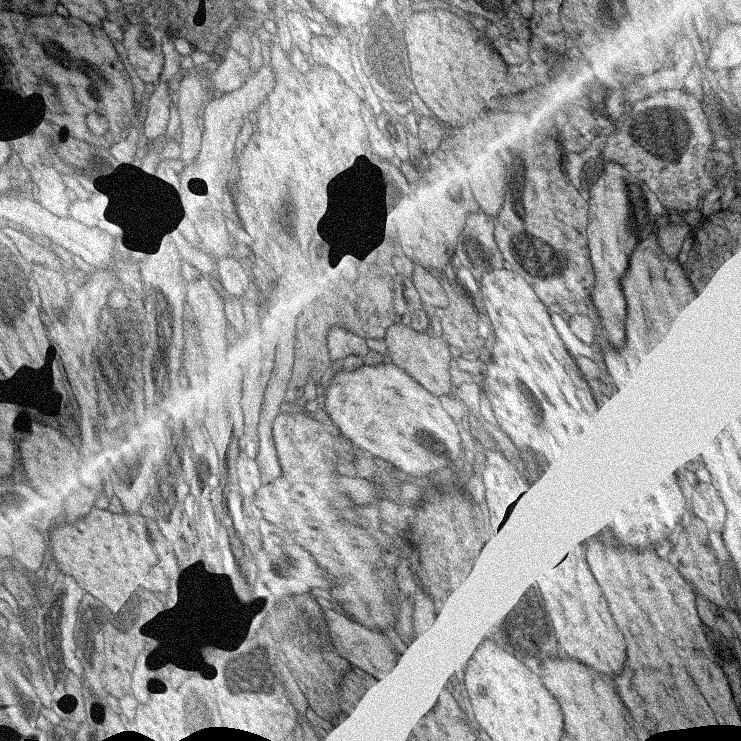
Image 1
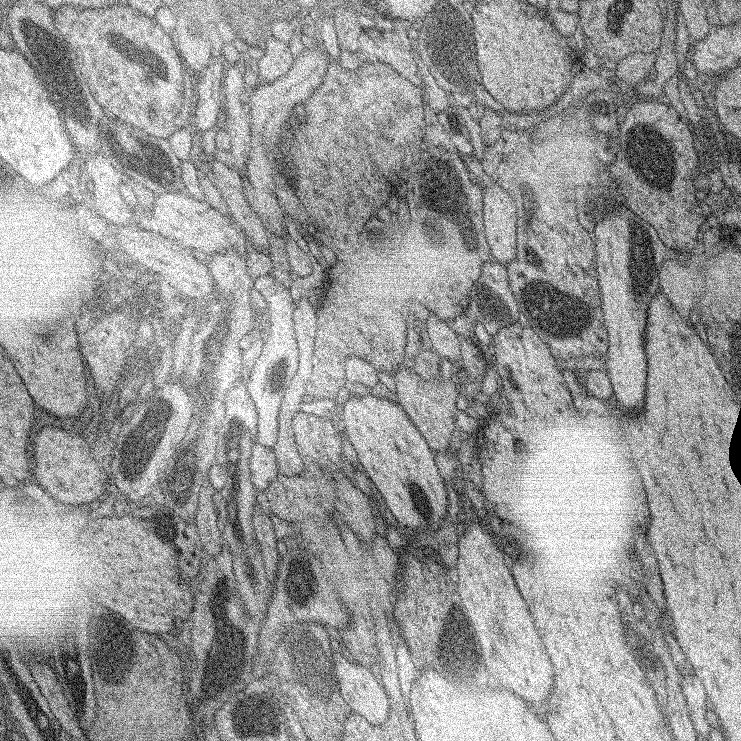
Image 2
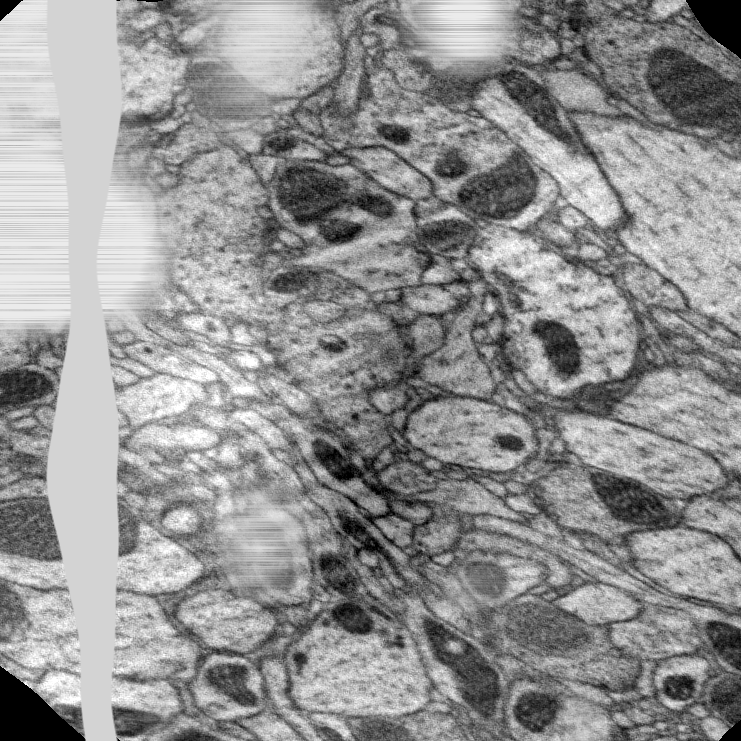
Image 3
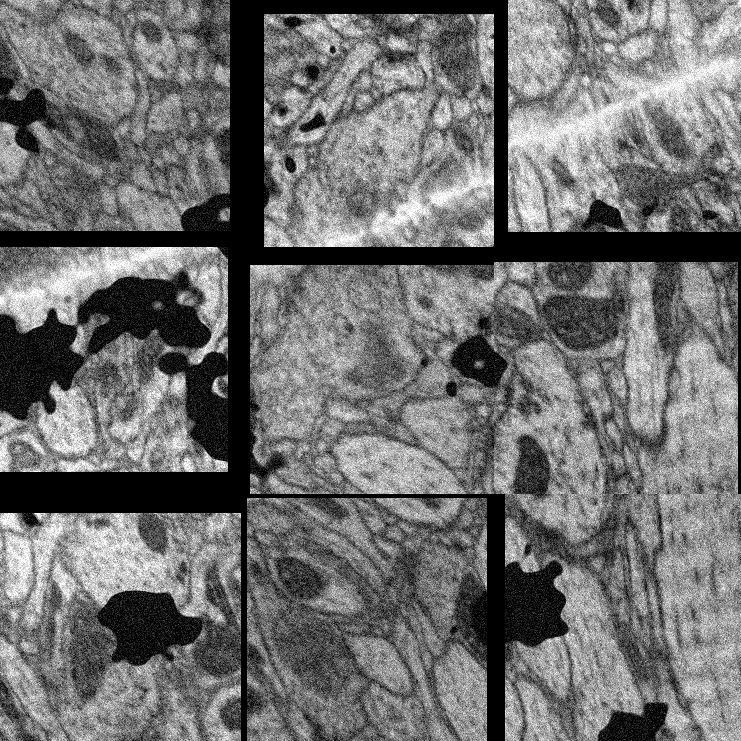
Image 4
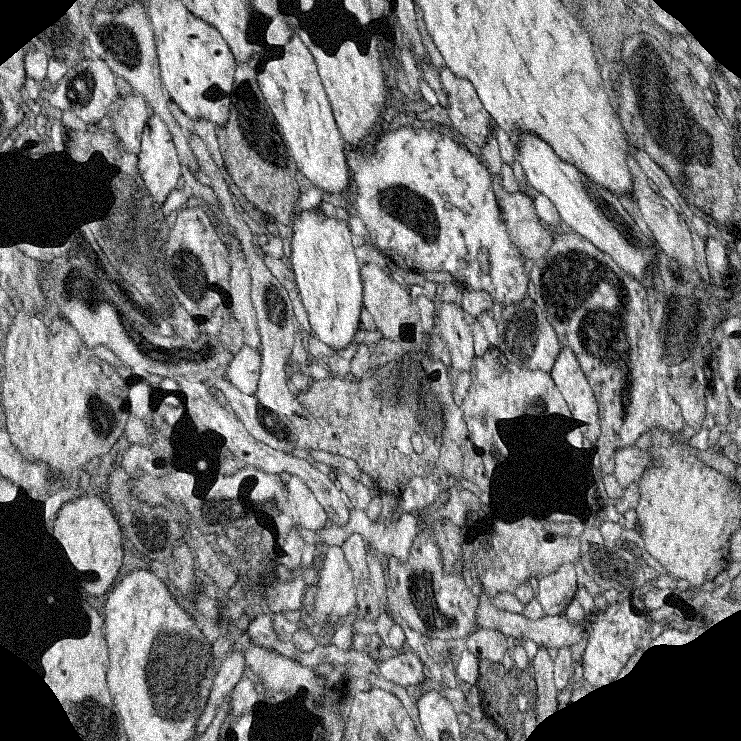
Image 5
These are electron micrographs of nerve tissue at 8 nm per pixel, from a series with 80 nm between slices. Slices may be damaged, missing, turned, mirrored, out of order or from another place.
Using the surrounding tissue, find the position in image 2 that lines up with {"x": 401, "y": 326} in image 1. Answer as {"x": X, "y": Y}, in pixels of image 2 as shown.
{"x": 414, "y": 369}

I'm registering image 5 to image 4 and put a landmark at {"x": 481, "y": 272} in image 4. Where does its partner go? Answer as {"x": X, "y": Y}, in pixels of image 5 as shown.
{"x": 538, "y": 401}

